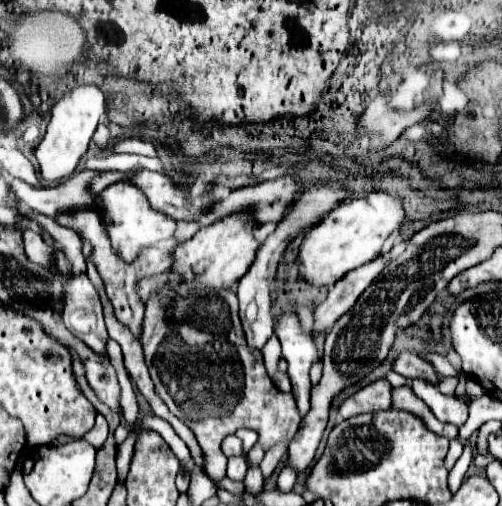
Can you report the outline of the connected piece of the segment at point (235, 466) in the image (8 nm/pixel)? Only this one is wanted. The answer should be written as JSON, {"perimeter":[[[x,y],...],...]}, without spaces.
{"perimeter":[[[229,458],[227,478],[231,478],[231,480],[245,480],[245,472],[247,472],[247,464],[245,464],[243,458]]]}

